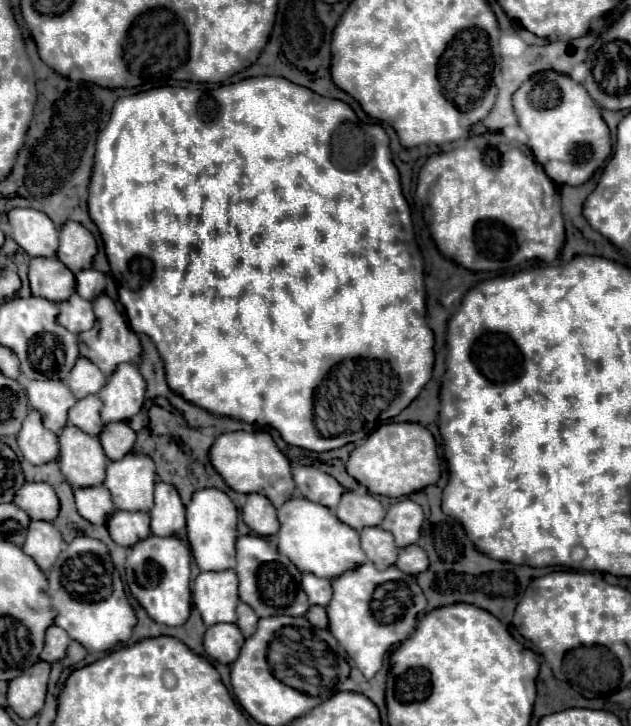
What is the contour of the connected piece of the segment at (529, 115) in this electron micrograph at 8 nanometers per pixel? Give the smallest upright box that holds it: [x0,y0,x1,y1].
[514,70,612,186]

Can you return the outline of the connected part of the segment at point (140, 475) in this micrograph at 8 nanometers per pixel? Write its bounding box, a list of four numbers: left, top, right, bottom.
[104,454,156,512]

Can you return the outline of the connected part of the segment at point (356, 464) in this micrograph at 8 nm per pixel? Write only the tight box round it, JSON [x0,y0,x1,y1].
[346,424,440,498]

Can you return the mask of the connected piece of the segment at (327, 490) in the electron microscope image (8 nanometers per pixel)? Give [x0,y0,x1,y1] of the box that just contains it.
[292,466,344,510]

